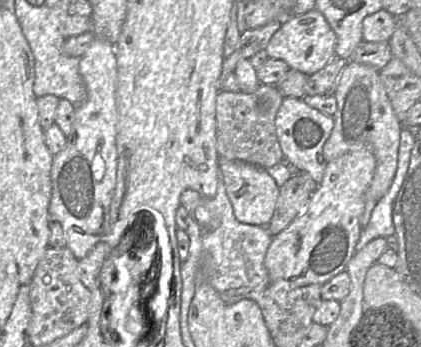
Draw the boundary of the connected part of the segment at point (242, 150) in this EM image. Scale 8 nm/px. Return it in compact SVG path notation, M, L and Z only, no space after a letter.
M260 84L253 93L220 90L216 98L216 135L219 158L269 169L283 161L275 117L283 101L276 85Z

